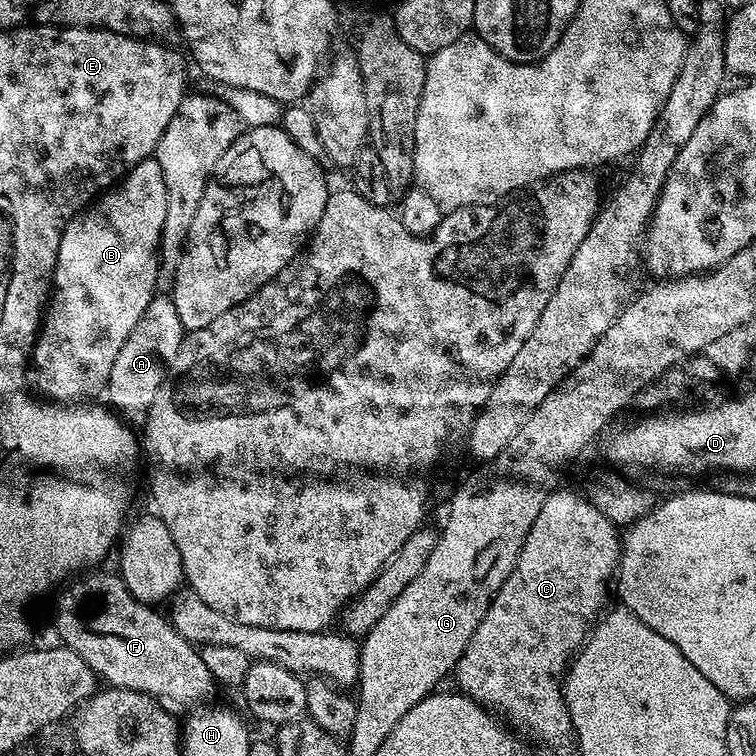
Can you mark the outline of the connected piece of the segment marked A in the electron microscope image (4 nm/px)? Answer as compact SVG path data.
M157 294L152 297L150 306L138 318L138 326L130 330L130 338L118 350L118 358L114 358L114 367L110 370L106 389L107 403L121 417L126 418L132 426L143 425L150 406L157 396L162 382L166 378L169 366L174 362L174 354L178 354L178 346L182 346L186 329L182 326L182 318L178 318L178 310L174 306L171 295Z

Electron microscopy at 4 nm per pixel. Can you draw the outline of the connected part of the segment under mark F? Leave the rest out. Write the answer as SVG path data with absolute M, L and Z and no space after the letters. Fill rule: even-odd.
M104 570L89 571L63 589L56 604L59 643L74 650L105 685L153 696L176 714L207 705L218 685L206 670L197 645L182 638L153 605L138 602L115 571L100 571Z

